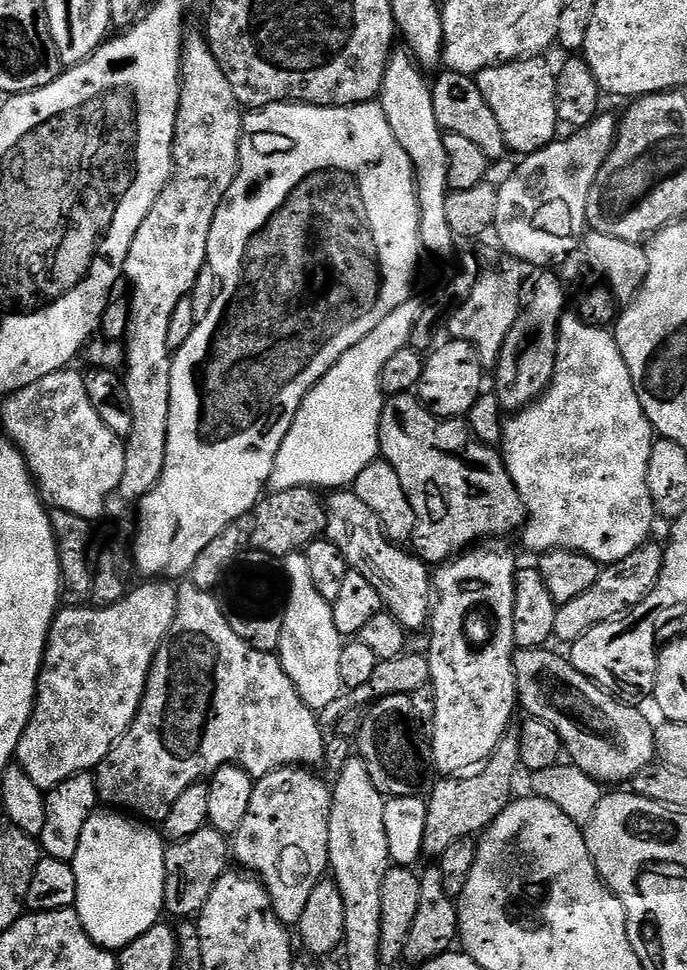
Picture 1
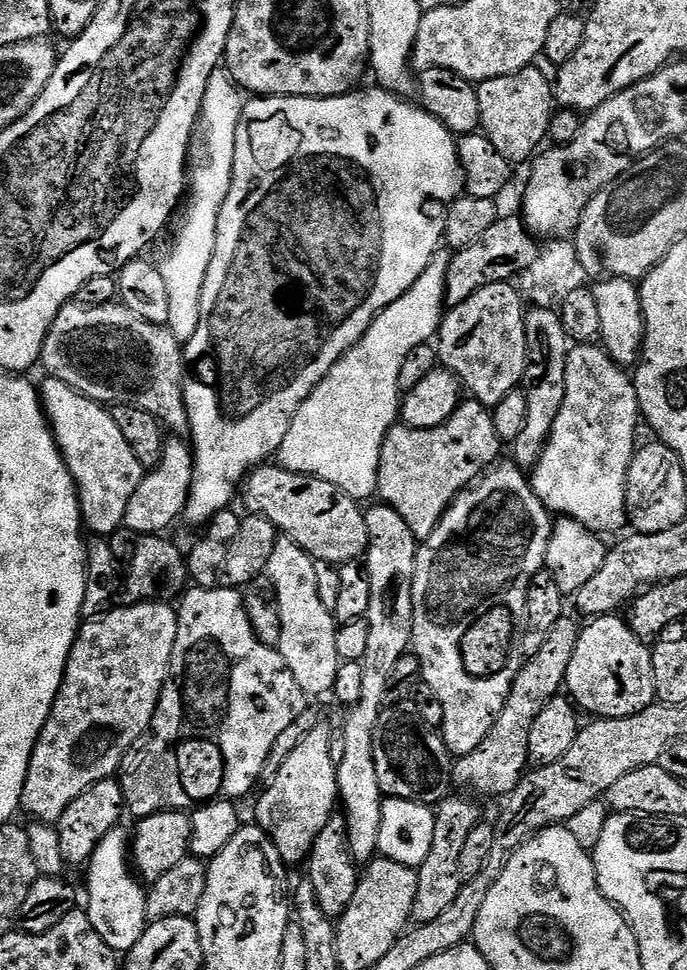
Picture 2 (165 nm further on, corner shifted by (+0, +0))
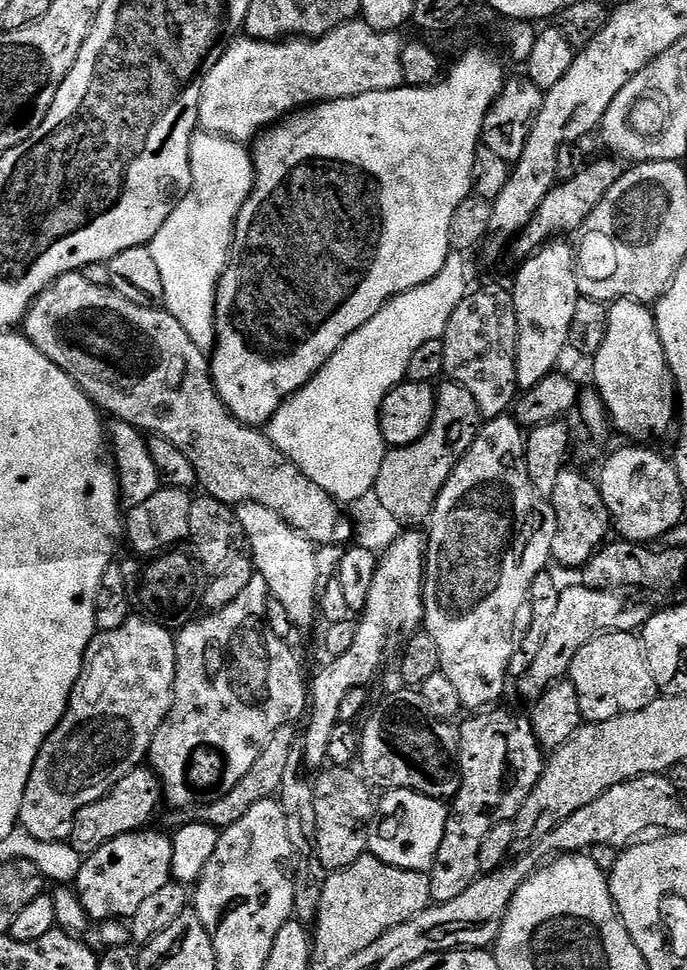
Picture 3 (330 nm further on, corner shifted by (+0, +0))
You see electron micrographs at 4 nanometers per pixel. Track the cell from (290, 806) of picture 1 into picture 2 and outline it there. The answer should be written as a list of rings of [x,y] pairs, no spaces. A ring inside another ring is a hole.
[[[321,726],[306,734],[306,738],[295,747],[272,777],[268,789],[256,804],[255,823],[268,831],[278,846],[285,865],[303,865],[309,859],[312,844],[322,834],[322,826],[338,808],[336,791],[336,765],[332,757],[333,729]]]

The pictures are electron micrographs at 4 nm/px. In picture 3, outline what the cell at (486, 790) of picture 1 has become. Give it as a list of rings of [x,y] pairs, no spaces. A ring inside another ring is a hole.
[[[564,588],[558,598],[558,606],[554,609],[554,619],[550,622],[550,630],[546,630],[546,642],[534,654],[534,662],[515,681],[520,696],[527,702],[537,700],[548,687],[558,680],[568,676],[570,666],[574,662],[574,654],[586,646],[595,636],[601,632],[630,632],[635,633],[638,626],[643,625],[646,616],[636,609],[632,600],[627,600],[627,595],[616,590],[603,592],[597,588]]]

